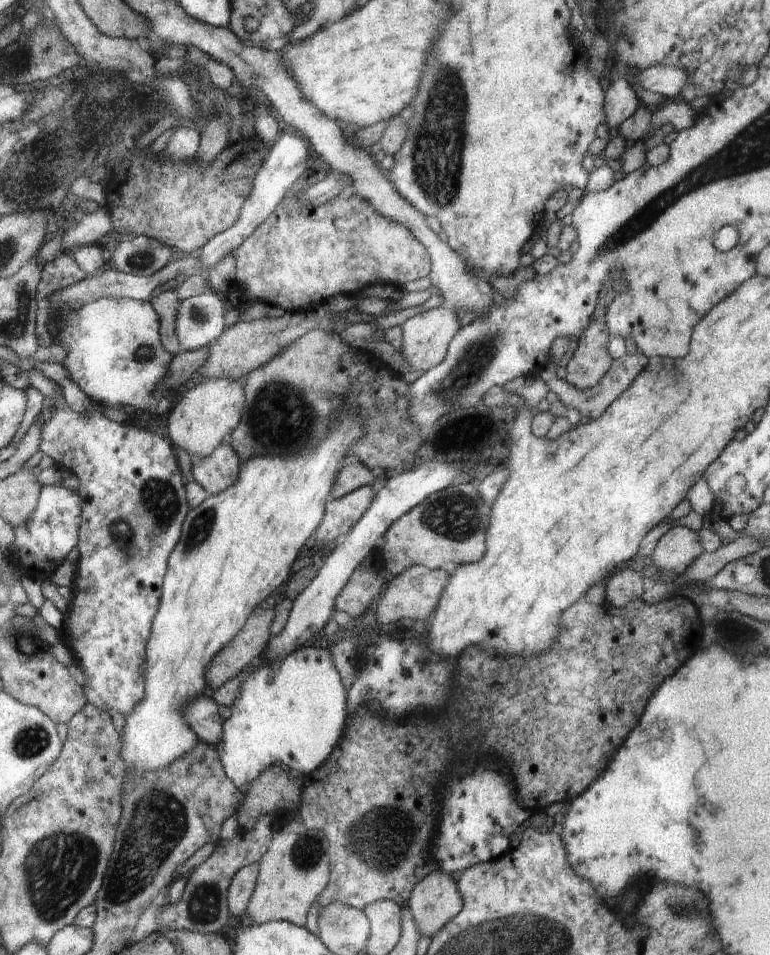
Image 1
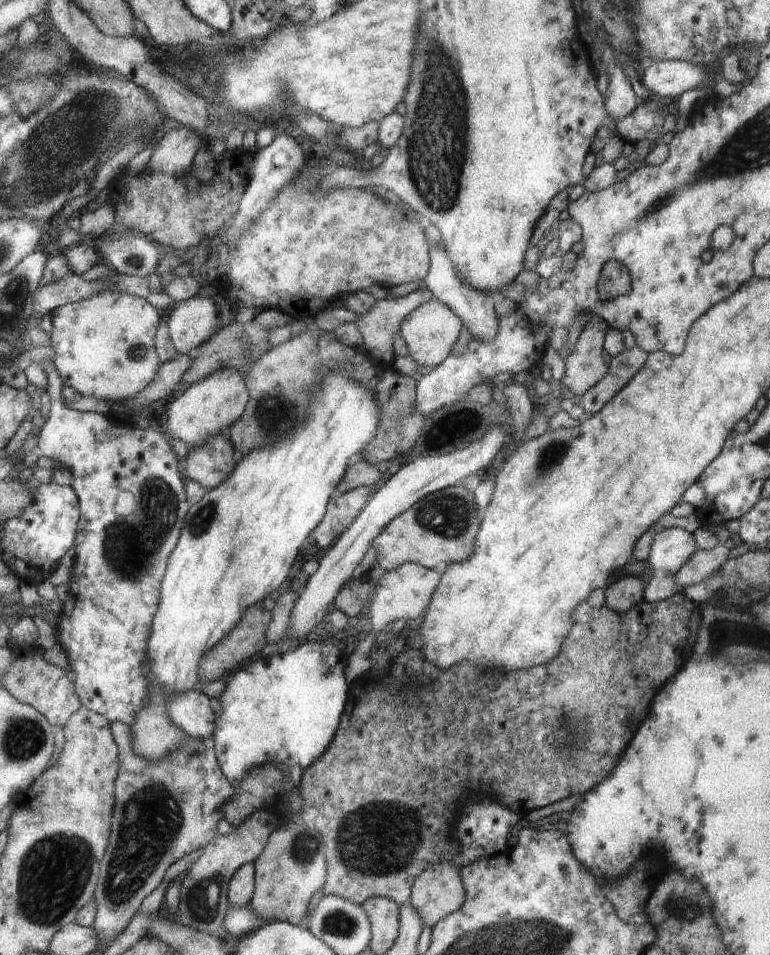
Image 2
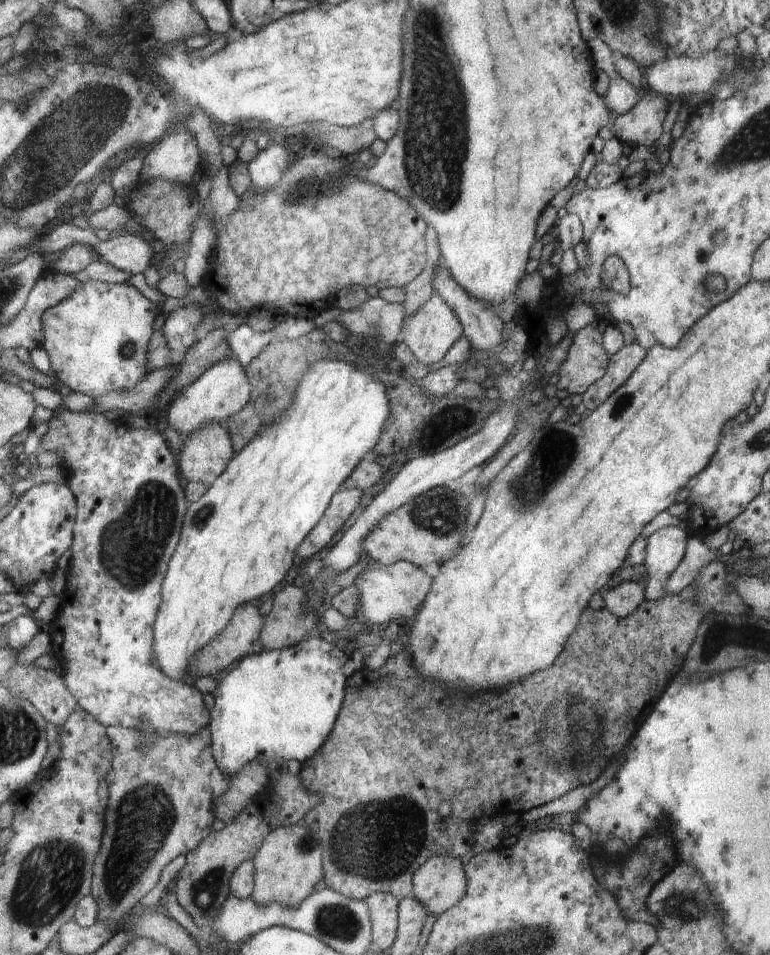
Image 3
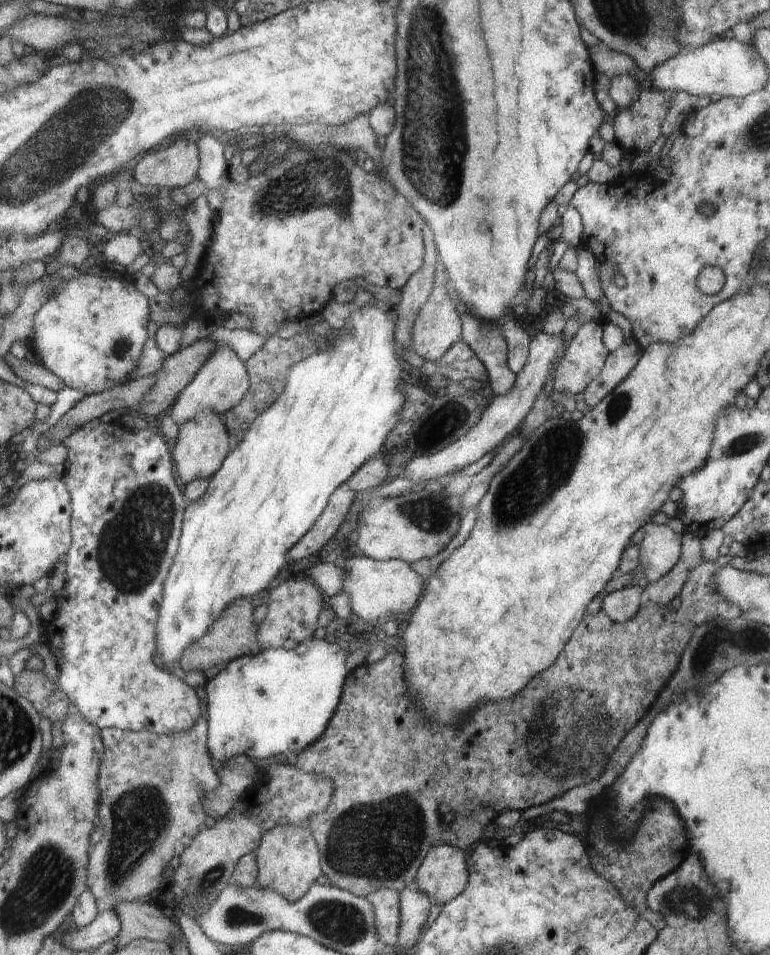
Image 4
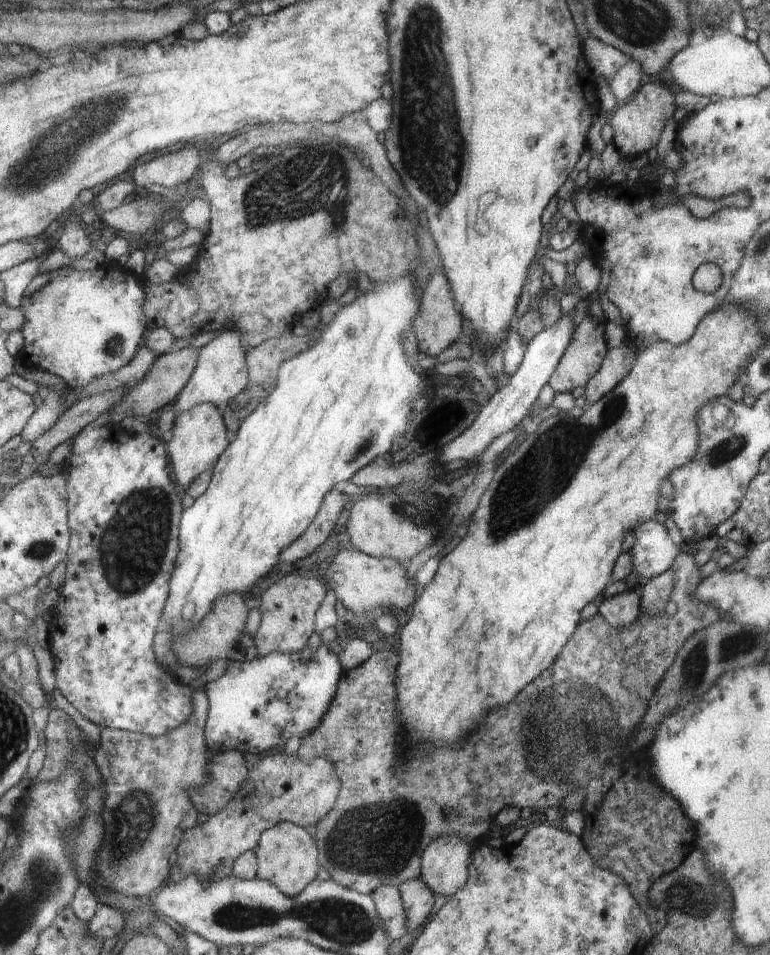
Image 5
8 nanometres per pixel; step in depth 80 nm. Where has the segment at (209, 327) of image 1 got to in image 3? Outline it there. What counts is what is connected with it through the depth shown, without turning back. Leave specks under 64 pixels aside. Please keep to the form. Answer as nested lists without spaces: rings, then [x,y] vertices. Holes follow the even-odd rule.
[[[194,304],[193,306],[180,308],[170,312],[163,323],[162,336],[166,338],[166,346],[178,356],[184,356],[185,353],[197,342],[196,326],[202,322],[207,308],[202,307],[205,304]]]

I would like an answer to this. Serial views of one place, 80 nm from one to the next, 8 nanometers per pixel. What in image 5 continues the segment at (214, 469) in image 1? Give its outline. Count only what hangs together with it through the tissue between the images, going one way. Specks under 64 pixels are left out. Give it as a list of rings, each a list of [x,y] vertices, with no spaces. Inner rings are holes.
[[[202,403],[176,416],[171,433],[173,438],[167,443],[167,447],[170,460],[173,460],[174,476],[180,486],[186,490],[200,474],[211,471],[218,464],[220,456],[228,448],[226,428],[224,428],[222,416],[216,412],[216,407],[210,403]]]

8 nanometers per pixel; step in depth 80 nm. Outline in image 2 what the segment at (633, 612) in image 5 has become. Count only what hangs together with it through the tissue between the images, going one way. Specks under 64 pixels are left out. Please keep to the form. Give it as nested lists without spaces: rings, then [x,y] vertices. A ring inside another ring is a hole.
[[[624,575],[612,581],[605,589],[605,606],[616,613],[631,610],[644,599],[644,584],[634,576]]]

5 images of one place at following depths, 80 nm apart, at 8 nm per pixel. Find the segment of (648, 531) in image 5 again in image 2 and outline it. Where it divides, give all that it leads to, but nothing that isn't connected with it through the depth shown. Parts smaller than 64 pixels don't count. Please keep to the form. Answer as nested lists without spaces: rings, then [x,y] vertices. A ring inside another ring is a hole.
[[[666,528],[654,533],[652,544],[650,544],[650,555],[647,559],[650,568],[652,568],[653,577],[649,586],[645,588],[644,600],[647,602],[664,601],[670,596],[683,592],[684,588],[676,582],[677,573],[693,557],[694,552],[696,552],[696,544],[687,530]]]

